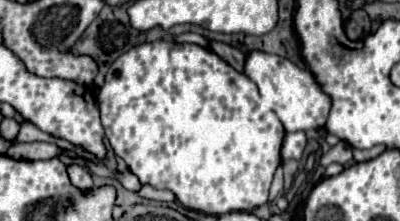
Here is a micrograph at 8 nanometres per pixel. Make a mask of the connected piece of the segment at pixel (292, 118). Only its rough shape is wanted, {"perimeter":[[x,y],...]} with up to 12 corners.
{"perimeter":[[253,52],[245,74],[287,132],[323,128],[331,98],[315,74]]}

